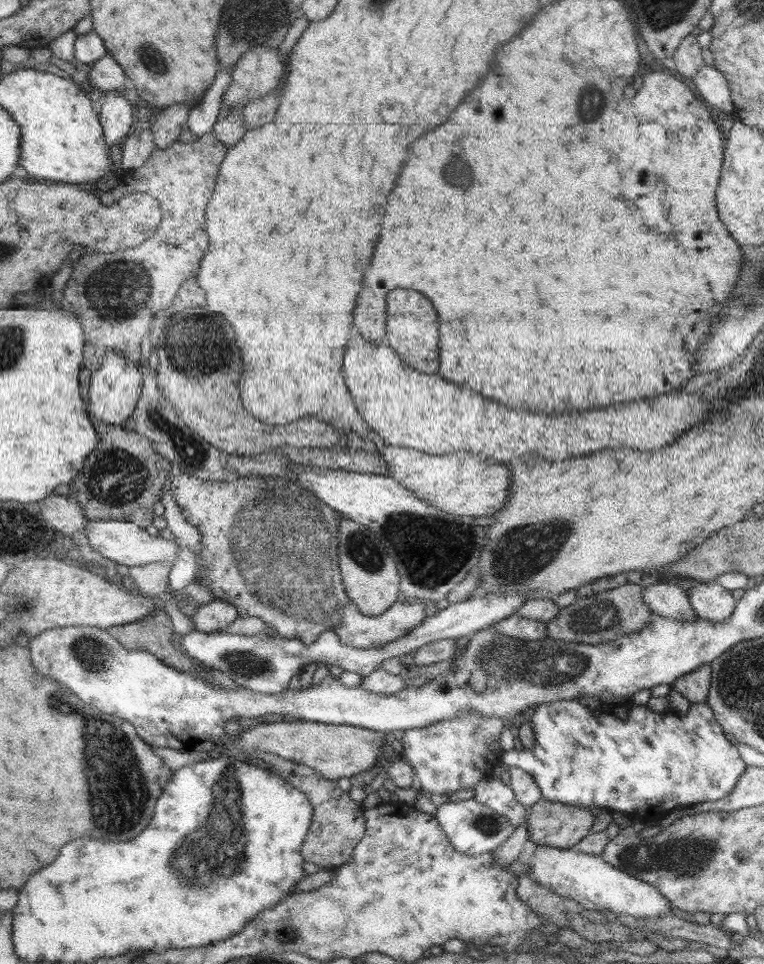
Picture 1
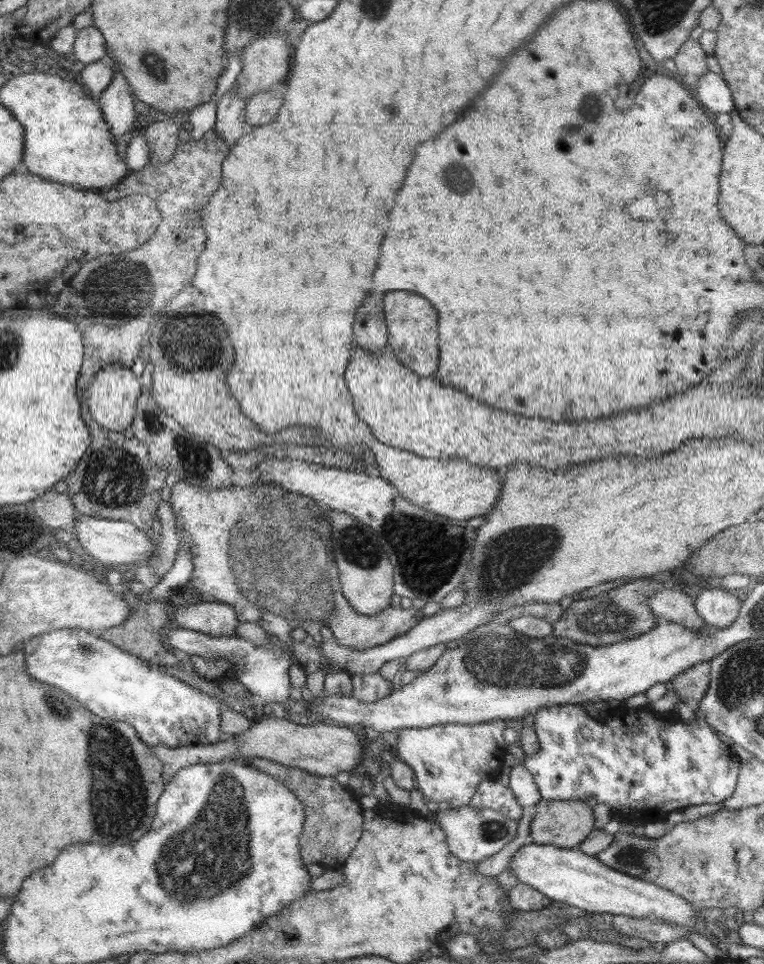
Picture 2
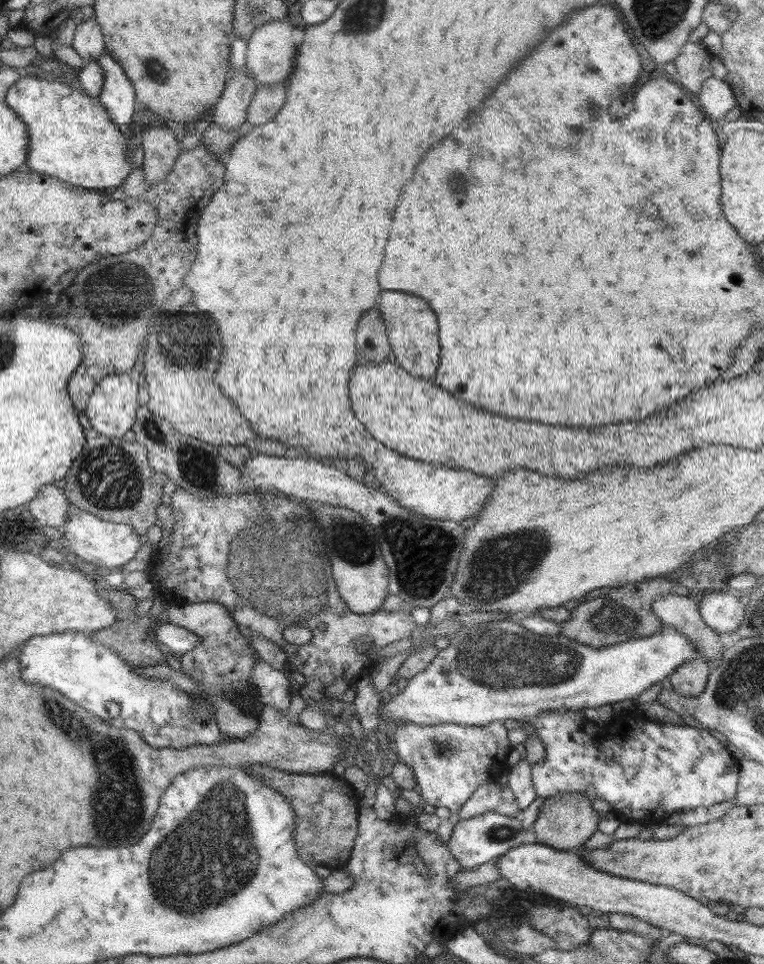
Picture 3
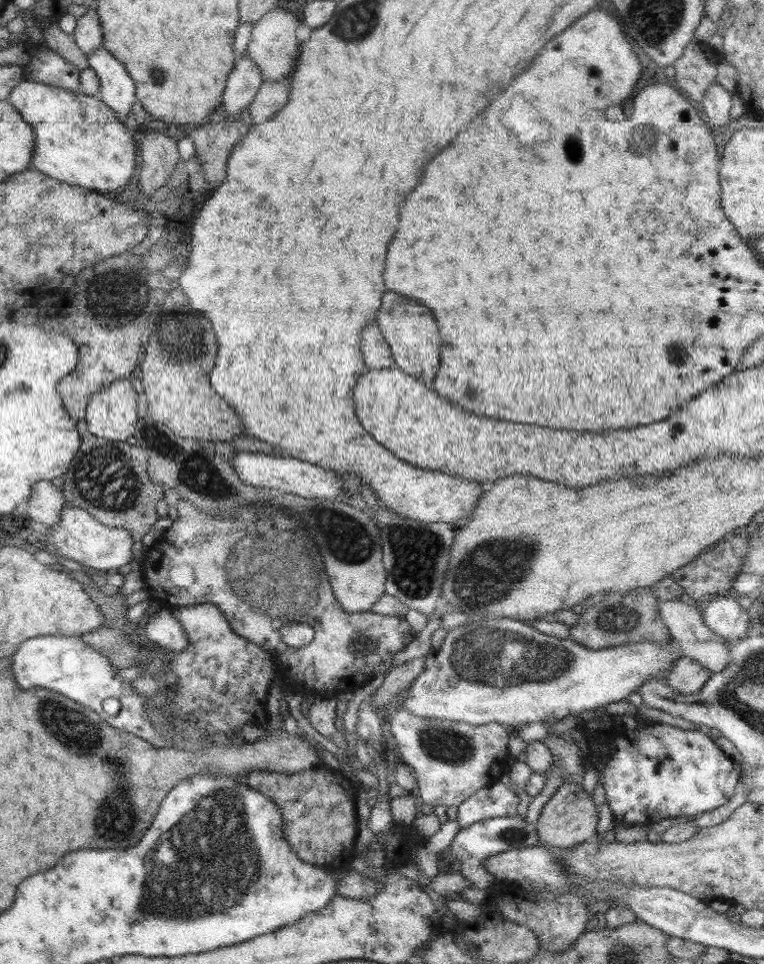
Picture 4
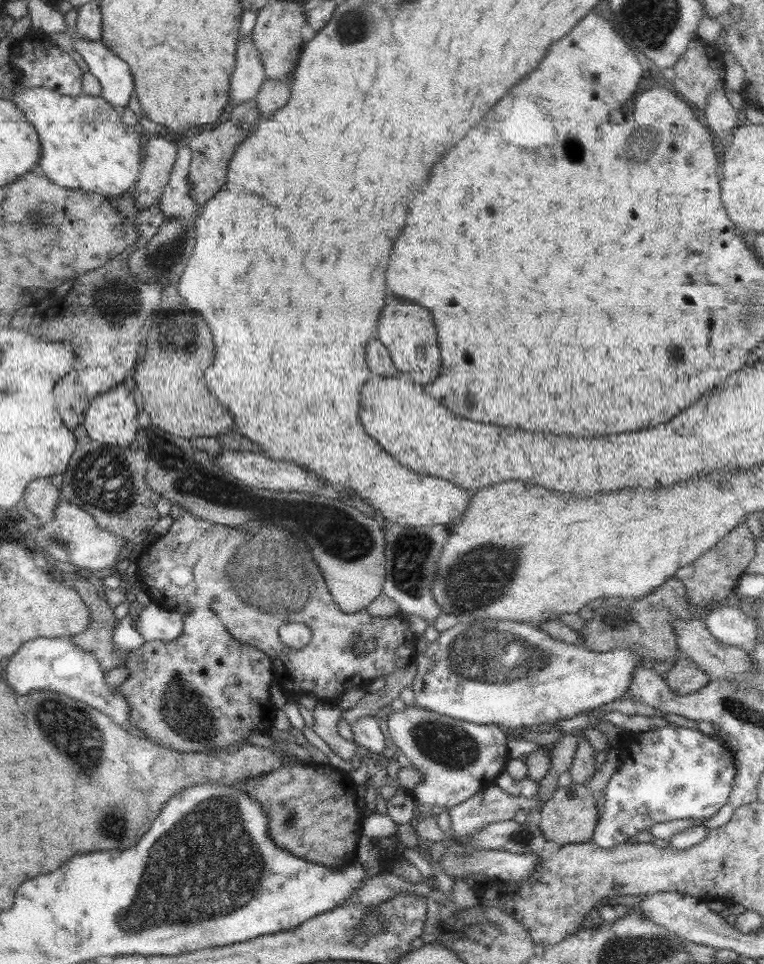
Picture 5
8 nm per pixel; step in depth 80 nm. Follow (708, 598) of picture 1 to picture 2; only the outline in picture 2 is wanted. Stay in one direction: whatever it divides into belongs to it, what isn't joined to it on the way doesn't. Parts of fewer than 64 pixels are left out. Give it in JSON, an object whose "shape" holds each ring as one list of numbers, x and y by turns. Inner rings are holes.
{"shape":[[704,587,693,602,706,625,726,628,737,620,741,602,735,592,724,588]]}

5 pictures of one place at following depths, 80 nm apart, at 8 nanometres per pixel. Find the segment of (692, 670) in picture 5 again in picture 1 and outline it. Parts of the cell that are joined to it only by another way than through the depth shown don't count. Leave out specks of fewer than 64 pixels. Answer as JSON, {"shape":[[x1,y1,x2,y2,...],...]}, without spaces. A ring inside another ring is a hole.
{"shape":[[709,663,700,665,692,672,678,677,674,689,690,703,706,702,711,685,711,666]]}

